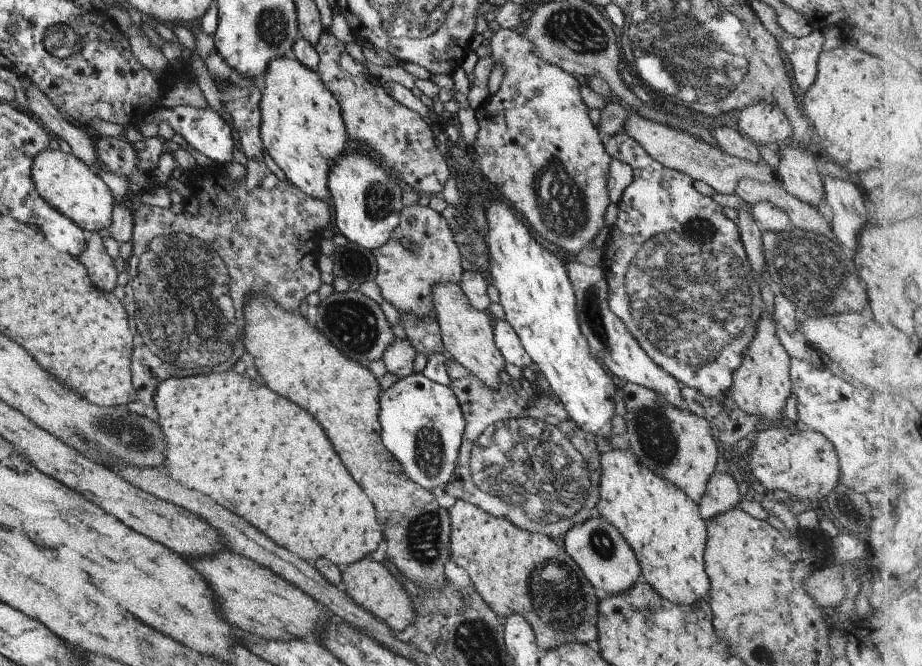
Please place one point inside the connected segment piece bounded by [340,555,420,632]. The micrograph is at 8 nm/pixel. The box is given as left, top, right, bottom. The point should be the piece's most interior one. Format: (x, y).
(365, 581)

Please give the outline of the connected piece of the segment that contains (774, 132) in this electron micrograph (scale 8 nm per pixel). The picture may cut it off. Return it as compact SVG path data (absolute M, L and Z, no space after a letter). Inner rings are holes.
M761 102L737 112L738 131L758 145L775 148L790 140L792 128L775 103Z

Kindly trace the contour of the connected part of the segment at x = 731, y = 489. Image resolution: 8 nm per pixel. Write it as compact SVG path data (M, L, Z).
M715 471L709 475L705 490L698 502L698 511L706 522L717 513L737 506L739 491L733 477L727 473Z

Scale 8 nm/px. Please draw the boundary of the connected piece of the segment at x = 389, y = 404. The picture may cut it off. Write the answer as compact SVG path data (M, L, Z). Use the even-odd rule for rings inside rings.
M412 372L380 391L378 404L381 442L402 466L403 472L428 491L449 482L465 426L453 391L421 373Z

